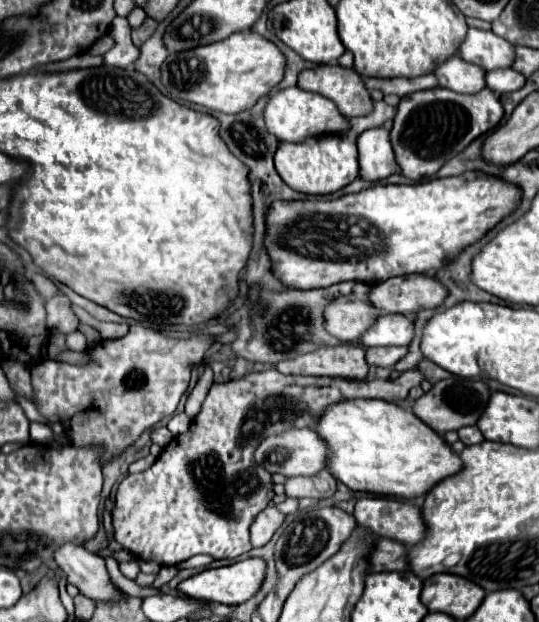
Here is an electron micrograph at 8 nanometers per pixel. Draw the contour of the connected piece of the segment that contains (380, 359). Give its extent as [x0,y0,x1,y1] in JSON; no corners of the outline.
[366,346,406,366]

